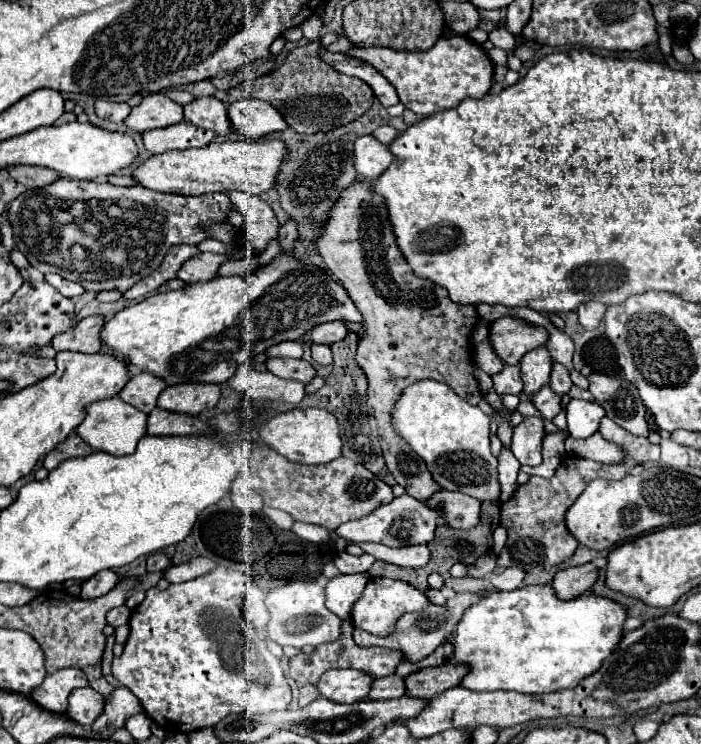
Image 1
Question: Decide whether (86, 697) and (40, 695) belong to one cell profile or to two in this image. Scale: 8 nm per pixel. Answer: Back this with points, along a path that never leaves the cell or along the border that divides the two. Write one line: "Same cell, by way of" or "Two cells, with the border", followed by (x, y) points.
Two cells, with the border (67, 713), (68, 698), (69, 695), (72, 693), (72, 690), (75, 690), (76, 688), (86, 687), (89, 685)

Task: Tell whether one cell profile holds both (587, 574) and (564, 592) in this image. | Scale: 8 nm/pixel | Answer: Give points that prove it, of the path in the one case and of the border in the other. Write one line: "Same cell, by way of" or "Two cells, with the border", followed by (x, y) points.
Same cell, by way of (577, 588)

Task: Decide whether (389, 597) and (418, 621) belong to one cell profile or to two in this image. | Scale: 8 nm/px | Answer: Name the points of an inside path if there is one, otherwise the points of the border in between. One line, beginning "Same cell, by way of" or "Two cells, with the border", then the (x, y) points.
Two cells, with the border (369, 632), (375, 635), (387, 636), (387, 633), (391, 633), (395, 621), (400, 616), (408, 612), (422, 610), (429, 603)

